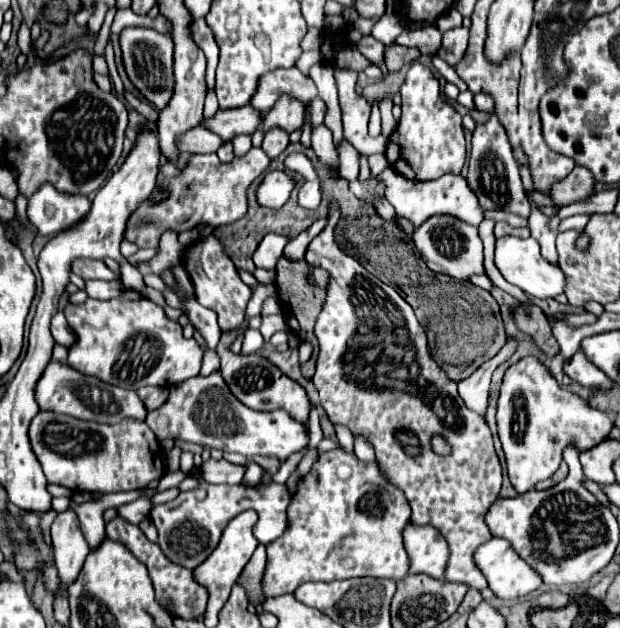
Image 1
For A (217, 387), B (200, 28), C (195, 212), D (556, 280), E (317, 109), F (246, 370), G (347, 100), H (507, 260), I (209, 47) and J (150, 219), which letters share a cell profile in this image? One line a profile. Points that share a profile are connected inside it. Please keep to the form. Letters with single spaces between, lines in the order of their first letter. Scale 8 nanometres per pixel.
A
B I
C J
D H
E
F
G

